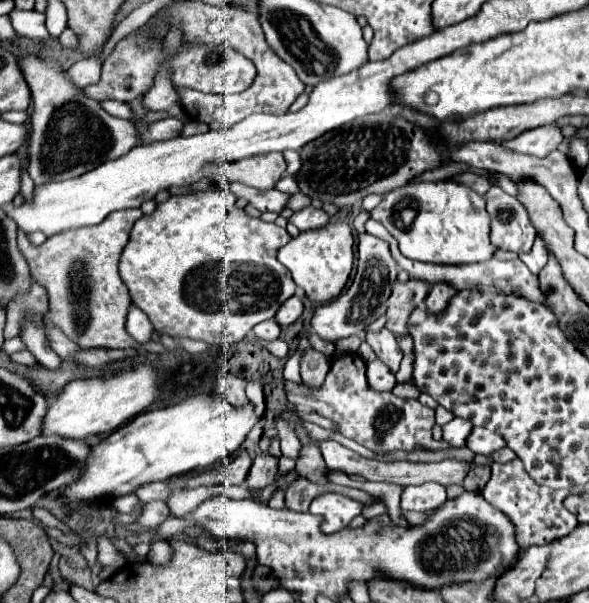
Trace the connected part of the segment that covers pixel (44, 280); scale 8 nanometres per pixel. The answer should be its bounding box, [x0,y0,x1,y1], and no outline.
[17,208,143,350]

